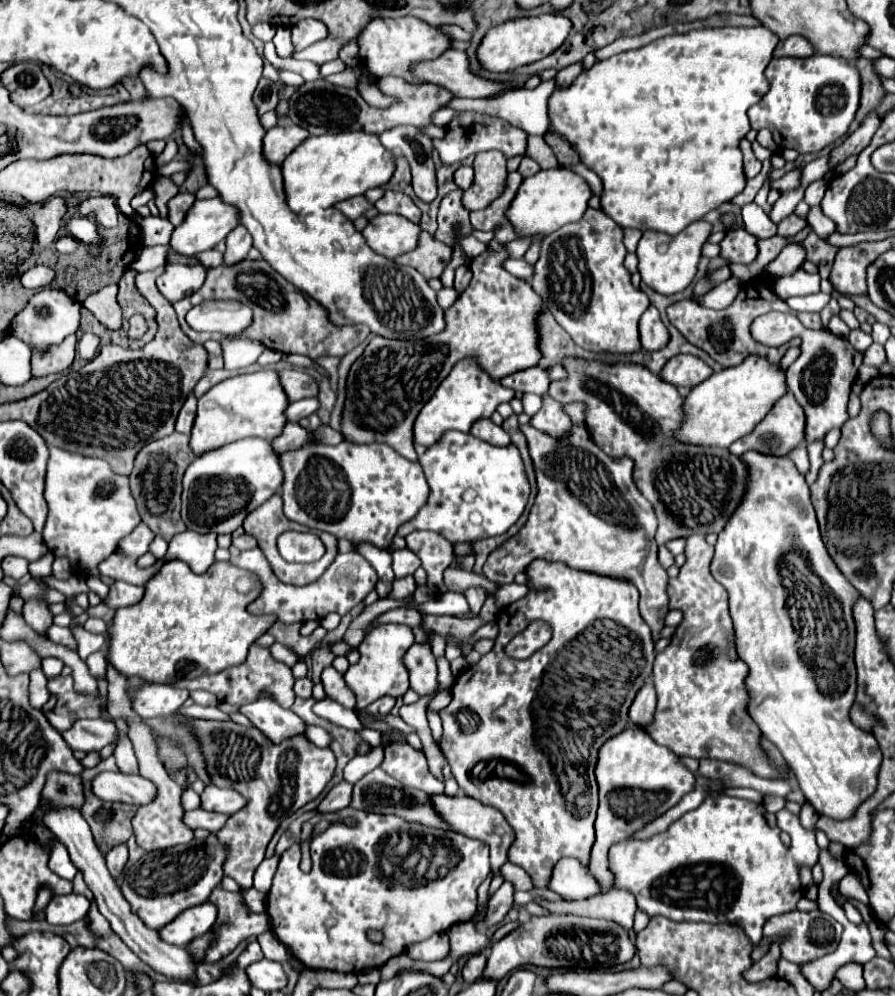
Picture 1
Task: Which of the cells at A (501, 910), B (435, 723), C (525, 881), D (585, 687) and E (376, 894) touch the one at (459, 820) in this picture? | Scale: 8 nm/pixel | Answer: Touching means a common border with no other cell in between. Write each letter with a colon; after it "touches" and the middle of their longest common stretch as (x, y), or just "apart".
A: touches (497, 888)
B: apart
C: touches (501, 870)
D: touches (502, 814)
E: touches (480, 840)

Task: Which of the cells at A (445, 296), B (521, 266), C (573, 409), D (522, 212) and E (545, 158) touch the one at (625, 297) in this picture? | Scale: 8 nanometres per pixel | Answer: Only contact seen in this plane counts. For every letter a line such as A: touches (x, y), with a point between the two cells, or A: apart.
A: apart
B: touches (533, 272)
C: apart
D: touches (568, 223)
E: apart

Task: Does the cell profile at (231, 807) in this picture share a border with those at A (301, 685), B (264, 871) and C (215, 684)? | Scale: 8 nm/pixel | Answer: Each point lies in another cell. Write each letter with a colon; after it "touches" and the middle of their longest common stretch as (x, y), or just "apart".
A: apart
B: apart
C: apart

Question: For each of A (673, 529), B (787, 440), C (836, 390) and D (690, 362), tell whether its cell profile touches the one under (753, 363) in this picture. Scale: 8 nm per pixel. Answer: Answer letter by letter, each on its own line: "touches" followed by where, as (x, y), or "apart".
A: touches (691, 441)
B: touches (761, 420)
C: touches (785, 380)
D: touches (701, 382)

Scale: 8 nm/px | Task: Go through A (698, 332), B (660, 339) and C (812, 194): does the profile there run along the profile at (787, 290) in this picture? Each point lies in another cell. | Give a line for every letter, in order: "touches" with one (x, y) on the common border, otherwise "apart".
A: touches (775, 292)
B: apart
C: apart

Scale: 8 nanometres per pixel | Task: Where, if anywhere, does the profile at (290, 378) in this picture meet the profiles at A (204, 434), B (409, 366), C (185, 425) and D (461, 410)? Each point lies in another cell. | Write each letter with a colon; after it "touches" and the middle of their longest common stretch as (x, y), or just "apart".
A: touches (282, 385)
B: apart
C: apart
D: apart

